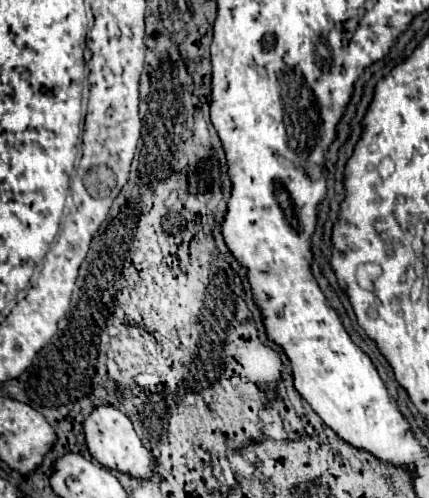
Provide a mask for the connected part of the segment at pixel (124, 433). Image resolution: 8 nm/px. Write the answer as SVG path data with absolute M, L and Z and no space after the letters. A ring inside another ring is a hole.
M102 404L92 410L92 414L84 420L84 436L86 436L86 448L94 460L98 460L102 466L110 470L128 472L136 478L148 478L154 468L154 460L148 454L148 450L142 446L138 434L132 428L132 422L124 412L120 412L112 404Z

